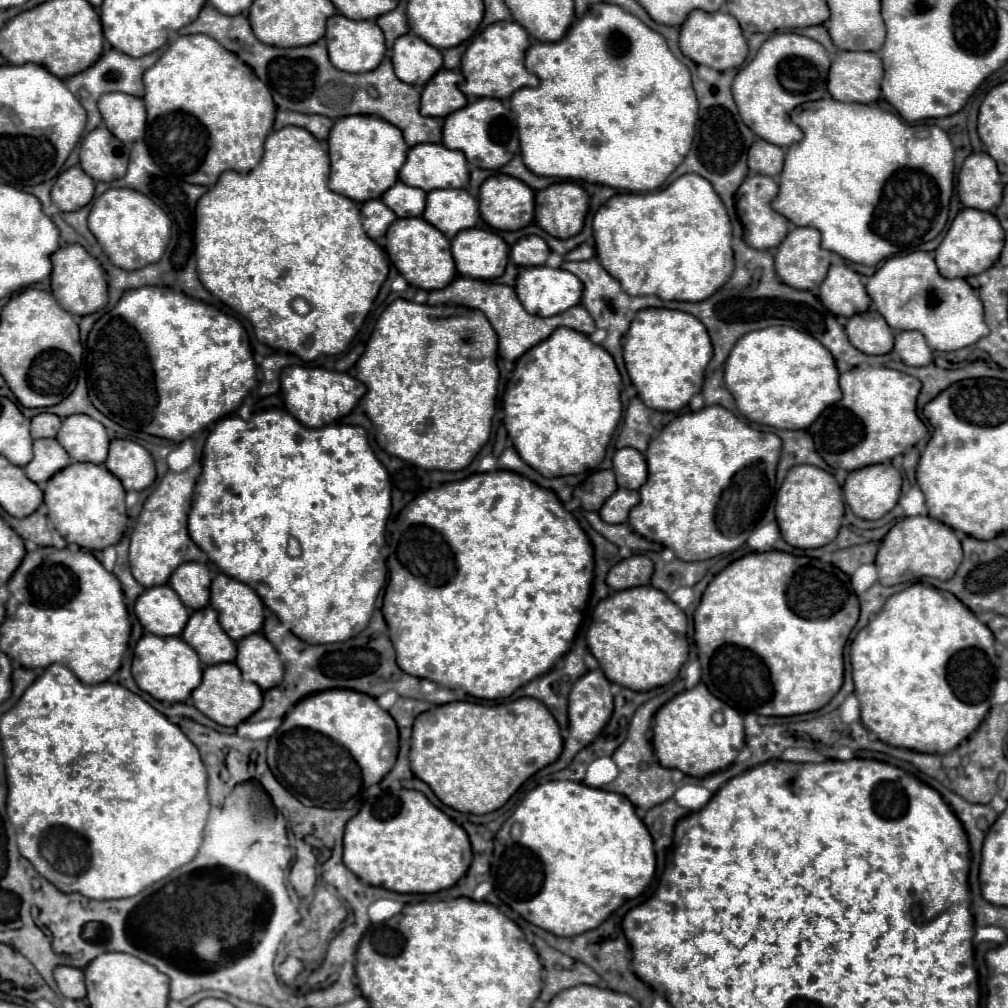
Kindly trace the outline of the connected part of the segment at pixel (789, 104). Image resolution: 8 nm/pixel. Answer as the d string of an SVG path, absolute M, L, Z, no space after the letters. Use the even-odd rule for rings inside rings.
M795 32L777 33L769 37L755 59L745 65L733 81L733 99L739 107L743 123L761 139L779 147L789 147L803 139L797 125L791 123L789 113L807 101L823 99L827 95L827 73L831 57L821 43Z

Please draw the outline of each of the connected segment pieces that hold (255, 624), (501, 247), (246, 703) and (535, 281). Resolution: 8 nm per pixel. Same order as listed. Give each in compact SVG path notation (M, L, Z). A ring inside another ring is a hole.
M217 575L211 583L211 607L219 613L219 623L231 639L243 639L263 627L263 601L245 583L227 575Z
M465 229L451 239L451 251L459 275L471 279L497 279L505 273L509 245L489 229Z
M219 663L219 665L209 665L203 671L203 681L201 685L193 691L191 695L193 705L213 719L219 725L235 727L249 719L261 705L263 705L263 693L253 681L245 681L239 673L239 667L235 663Z
M541 265L541 267L531 267L531 269L521 269L521 273L517 277L515 291L519 295L519 301L523 303L523 307L529 313L541 315L541 317L553 317L555 313L563 313L563 311L571 309L571 305L579 305L581 303L583 283L571 271L553 269L553 267Z

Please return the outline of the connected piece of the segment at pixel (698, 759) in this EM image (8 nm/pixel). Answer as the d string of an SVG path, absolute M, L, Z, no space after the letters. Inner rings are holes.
M703 683L675 695L655 713L653 749L663 767L679 769L691 777L705 777L729 767L743 747L743 717L711 695Z

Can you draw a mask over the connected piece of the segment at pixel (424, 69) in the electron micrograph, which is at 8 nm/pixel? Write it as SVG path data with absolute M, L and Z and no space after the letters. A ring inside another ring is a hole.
M407 33L393 45L393 69L401 81L423 87L443 69L443 55L415 33Z

